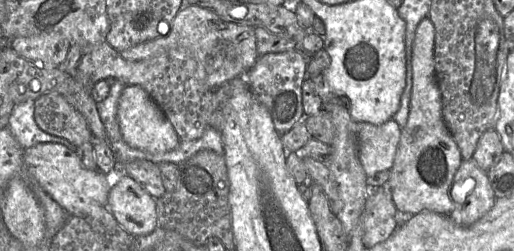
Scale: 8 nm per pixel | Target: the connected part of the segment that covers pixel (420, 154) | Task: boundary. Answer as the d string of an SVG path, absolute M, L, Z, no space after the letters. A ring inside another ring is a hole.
M427 16L418 24L412 45L413 84L410 112L407 123L401 130L388 180L391 198L397 208L397 227L423 211L449 215L453 210L450 189L455 173L463 161L460 149L443 119L442 96L435 72L434 45L435 28Z

